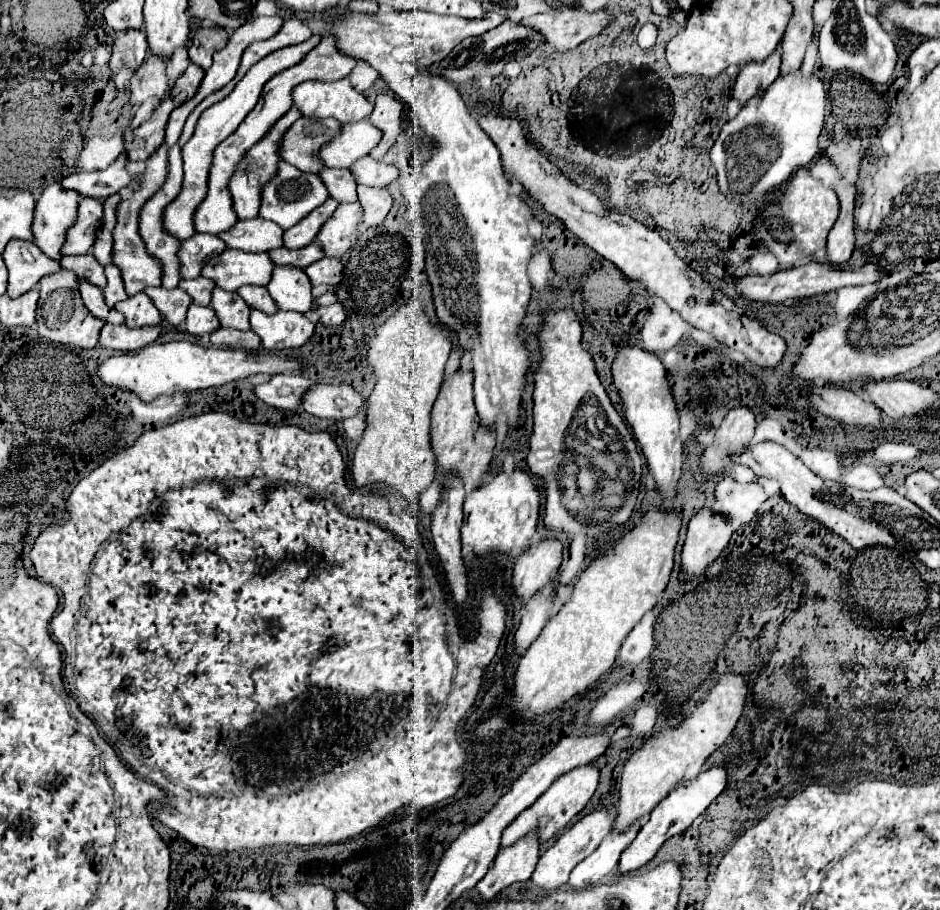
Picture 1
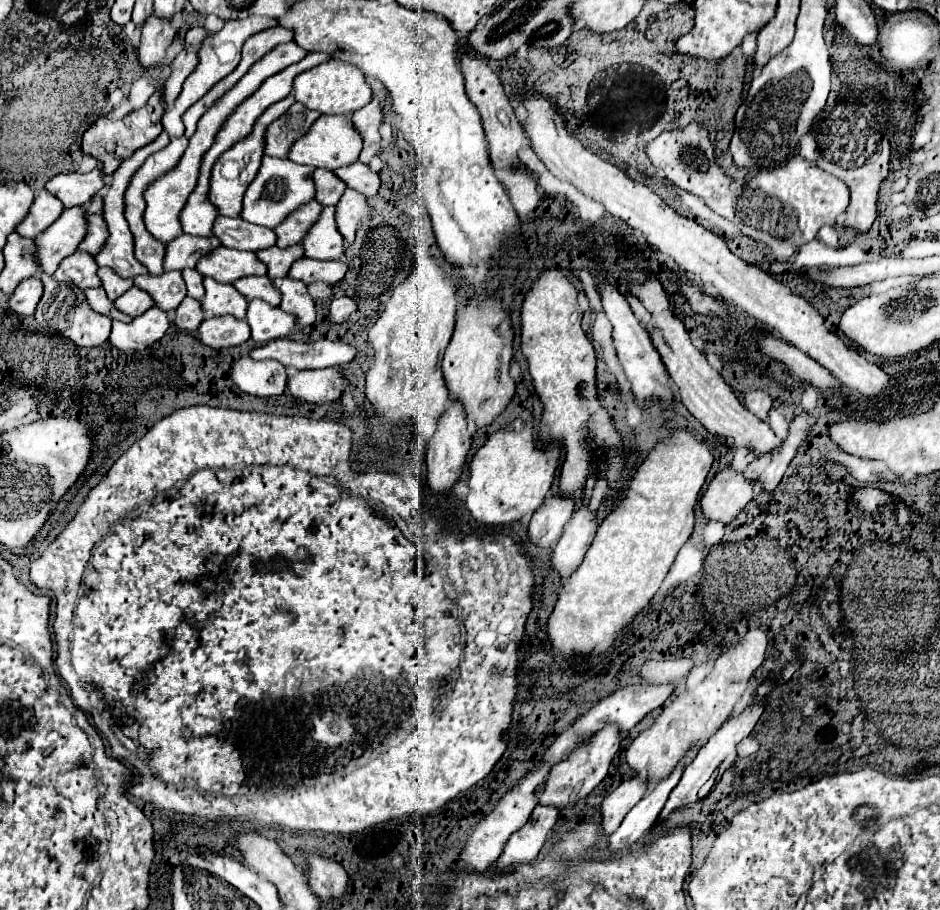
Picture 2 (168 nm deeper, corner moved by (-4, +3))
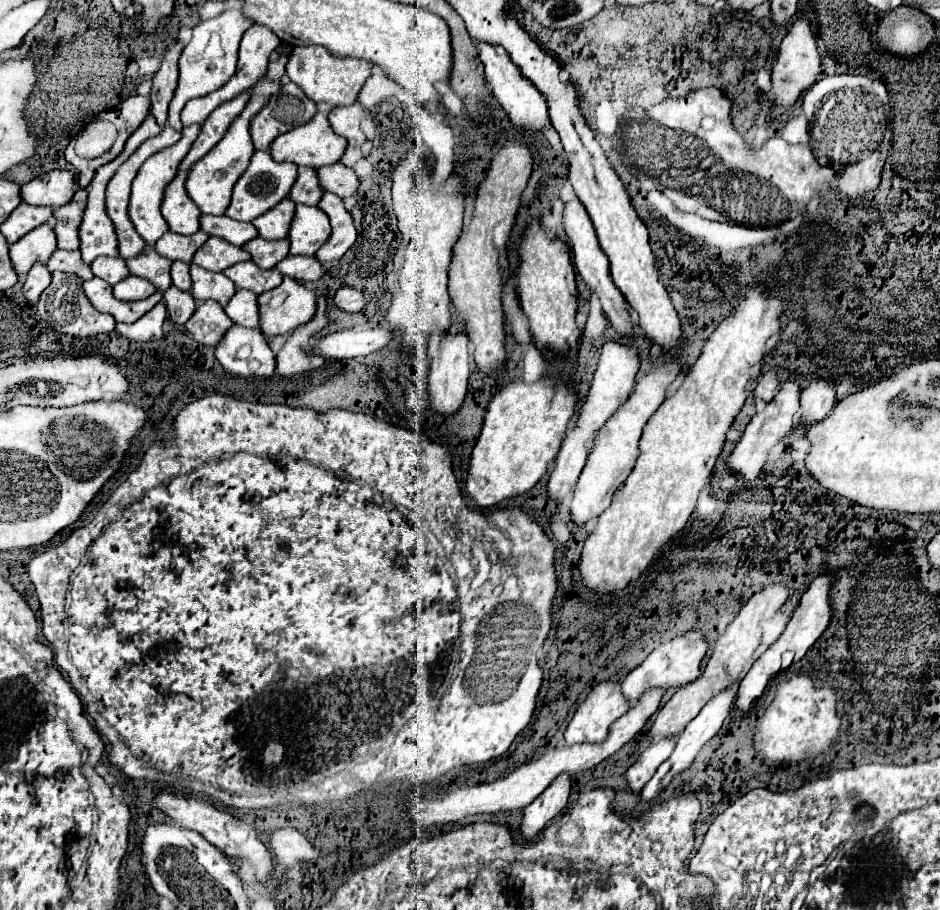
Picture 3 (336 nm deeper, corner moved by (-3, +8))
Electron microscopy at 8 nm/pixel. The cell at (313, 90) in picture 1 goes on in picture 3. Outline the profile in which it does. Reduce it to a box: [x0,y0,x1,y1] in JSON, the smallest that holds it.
[287,45,371,107]

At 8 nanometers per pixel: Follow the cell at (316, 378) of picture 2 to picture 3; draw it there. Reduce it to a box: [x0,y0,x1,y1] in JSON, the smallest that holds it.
[277,297,329,377]

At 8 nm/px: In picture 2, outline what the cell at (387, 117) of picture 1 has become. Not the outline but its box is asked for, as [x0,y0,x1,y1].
[350,98,382,164]

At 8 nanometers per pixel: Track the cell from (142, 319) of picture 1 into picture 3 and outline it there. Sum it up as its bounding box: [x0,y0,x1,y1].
[113,275,155,301]

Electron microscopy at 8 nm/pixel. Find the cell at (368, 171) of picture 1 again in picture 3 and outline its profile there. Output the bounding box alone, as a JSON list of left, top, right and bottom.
[317,163,359,199]

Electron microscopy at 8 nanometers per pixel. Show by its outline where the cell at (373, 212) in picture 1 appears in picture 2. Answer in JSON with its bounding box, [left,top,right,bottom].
[336,188,368,246]

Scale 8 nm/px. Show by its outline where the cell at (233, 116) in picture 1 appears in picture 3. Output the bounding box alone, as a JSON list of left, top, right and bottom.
[129,125,201,247]

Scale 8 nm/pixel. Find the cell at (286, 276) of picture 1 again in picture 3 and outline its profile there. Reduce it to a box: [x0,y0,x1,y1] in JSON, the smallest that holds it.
[259,275,317,335]

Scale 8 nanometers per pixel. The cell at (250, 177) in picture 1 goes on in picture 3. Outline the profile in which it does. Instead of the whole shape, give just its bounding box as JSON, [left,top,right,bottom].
[185,95,269,215]

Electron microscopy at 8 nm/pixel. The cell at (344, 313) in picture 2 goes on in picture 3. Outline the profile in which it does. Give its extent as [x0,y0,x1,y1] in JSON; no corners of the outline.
[333,287,363,313]

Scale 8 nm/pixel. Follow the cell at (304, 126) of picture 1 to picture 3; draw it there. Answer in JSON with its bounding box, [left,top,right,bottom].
[251,83,317,151]

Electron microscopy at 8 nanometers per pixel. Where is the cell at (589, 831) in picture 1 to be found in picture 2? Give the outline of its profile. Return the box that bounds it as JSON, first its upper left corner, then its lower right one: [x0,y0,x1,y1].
[602,776,648,834]

